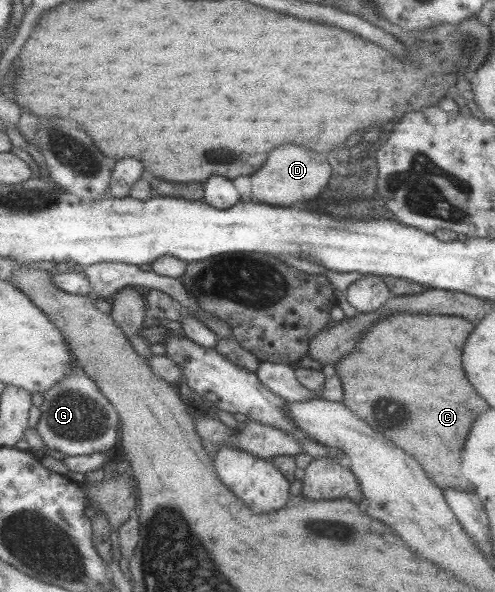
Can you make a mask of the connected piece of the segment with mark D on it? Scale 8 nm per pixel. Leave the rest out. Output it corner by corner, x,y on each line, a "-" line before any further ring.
284,144
268,152
264,166
250,176
251,192
254,198
269,205
288,206
292,202
304,202
318,196
322,186
332,174
330,163
322,154
302,148
298,144

